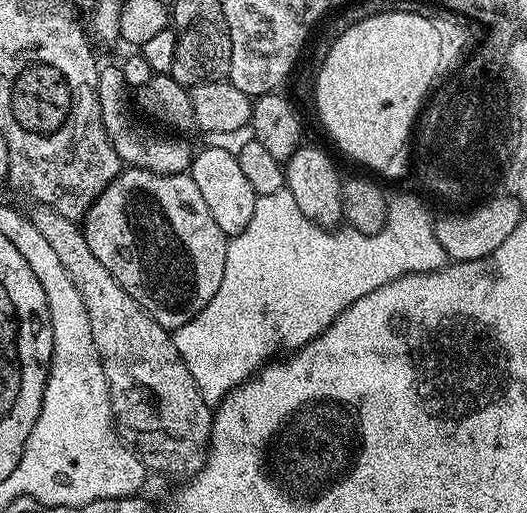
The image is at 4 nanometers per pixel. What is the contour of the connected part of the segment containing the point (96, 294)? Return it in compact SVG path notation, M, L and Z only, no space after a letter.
M35 203L34 209L28 212L30 224L36 226L36 230L43 238L48 241L54 251L54 256L60 258L60 262L64 266L64 270L68 270L68 274L72 278L72 286L76 286L78 296L84 298L84 306L88 310L86 320L92 326L92 342L94 350L98 353L102 360L102 369L104 370L105 380L110 387L110 415L112 417L113 431L118 433L118 439L125 442L128 448L134 451L134 456L142 463L143 469L154 472L159 472L162 476L171 476L177 482L185 482L190 477L195 476L202 471L202 467L206 464L206 457L210 447L210 435L214 429L214 412L211 405L206 403L206 397L200 394L200 386L196 386L196 378L192 378L189 366L184 362L181 352L176 350L174 345L174 337L164 326L160 326L160 322L156 322L147 314L132 298L132 294L128 294L128 290L124 290L124 286L120 286L120 282L116 282L116 278L112 278L112 274L108 274L108 270L104 270L104 265L101 264L100 258L96 258L96 254L92 254L92 249L86 241L86 233L75 221L69 220L64 214L57 212L55 208L47 204Z

